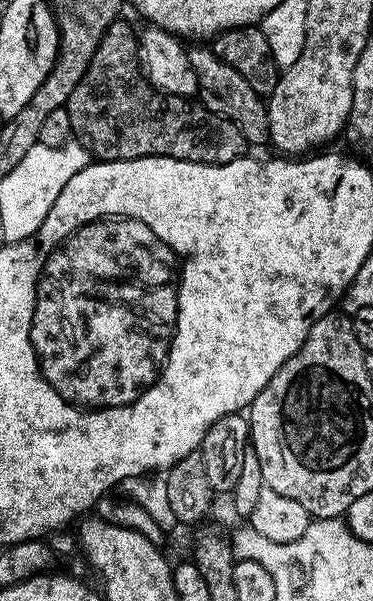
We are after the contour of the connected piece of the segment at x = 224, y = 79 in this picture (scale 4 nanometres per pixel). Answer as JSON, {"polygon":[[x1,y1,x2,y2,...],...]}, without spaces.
{"polygon":[[191,46,186,51,191,67,196,72,198,103,205,105,209,111,232,120,237,130,241,130,243,139,248,145,263,143,266,145,269,140,269,122,264,97,256,94,253,86,249,86,249,82,245,82,245,78,241,78,241,74,237,74,233,66,218,60,211,53,210,47,192,48]]}

